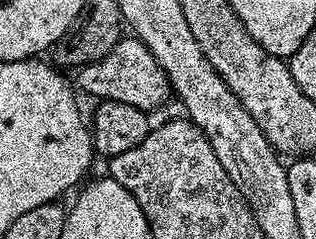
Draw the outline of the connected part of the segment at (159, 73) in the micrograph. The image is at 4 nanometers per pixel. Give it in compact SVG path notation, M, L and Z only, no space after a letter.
M133 37L119 39L107 55L100 57L100 61L77 68L76 75L76 87L79 92L91 91L96 97L95 100L120 101L124 105L132 105L147 113L153 113L165 101L166 95L171 94L166 71L160 69L156 57L152 57L147 47Z

